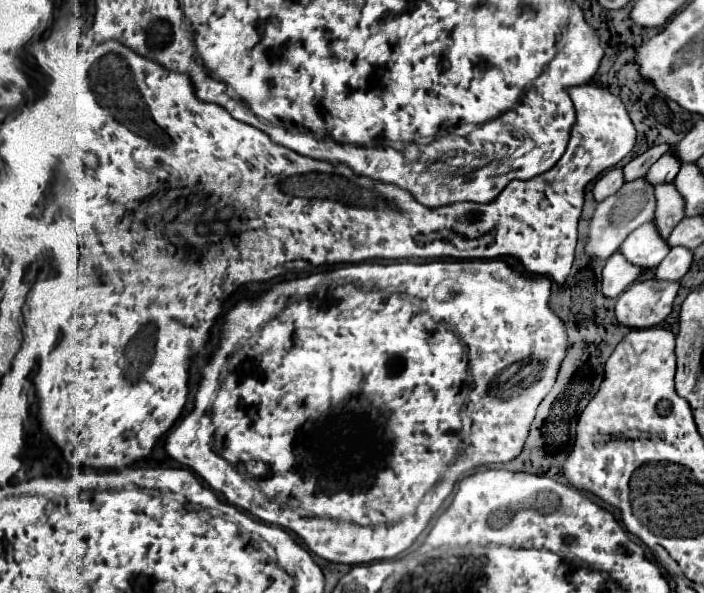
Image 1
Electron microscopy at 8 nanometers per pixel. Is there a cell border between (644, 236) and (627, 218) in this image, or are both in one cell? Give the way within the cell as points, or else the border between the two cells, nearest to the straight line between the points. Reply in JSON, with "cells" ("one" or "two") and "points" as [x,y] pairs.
{"cells":"two","points":[[619,252],[619,247],[621,247],[621,243],[623,243],[623,241],[633,231],[635,231],[635,229],[642,227],[645,223],[653,222]]}

